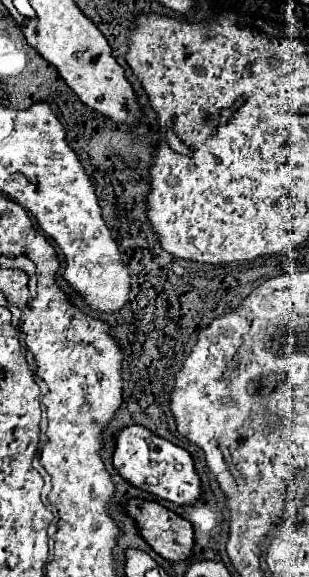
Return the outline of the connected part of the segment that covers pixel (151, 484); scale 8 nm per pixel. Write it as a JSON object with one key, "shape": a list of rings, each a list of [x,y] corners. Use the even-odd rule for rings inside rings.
{"shape":[[[127,426],[117,436],[117,448],[113,452],[113,464],[117,466],[119,474],[129,480],[133,486],[143,488],[159,498],[171,500],[175,504],[191,506],[201,500],[201,478],[193,466],[193,458],[181,446],[159,438],[151,430],[143,426]]]}

